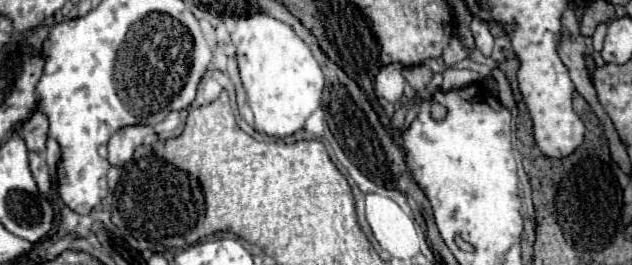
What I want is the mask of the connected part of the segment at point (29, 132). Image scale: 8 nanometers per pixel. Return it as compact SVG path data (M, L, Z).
M35 111L35 113L19 127L19 133L21 133L21 137L23 137L25 143L27 143L27 149L29 149L29 151L35 151L35 153L43 153L43 151L45 151L47 131L49 131L47 117L45 117L45 113L41 113L41 111Z

